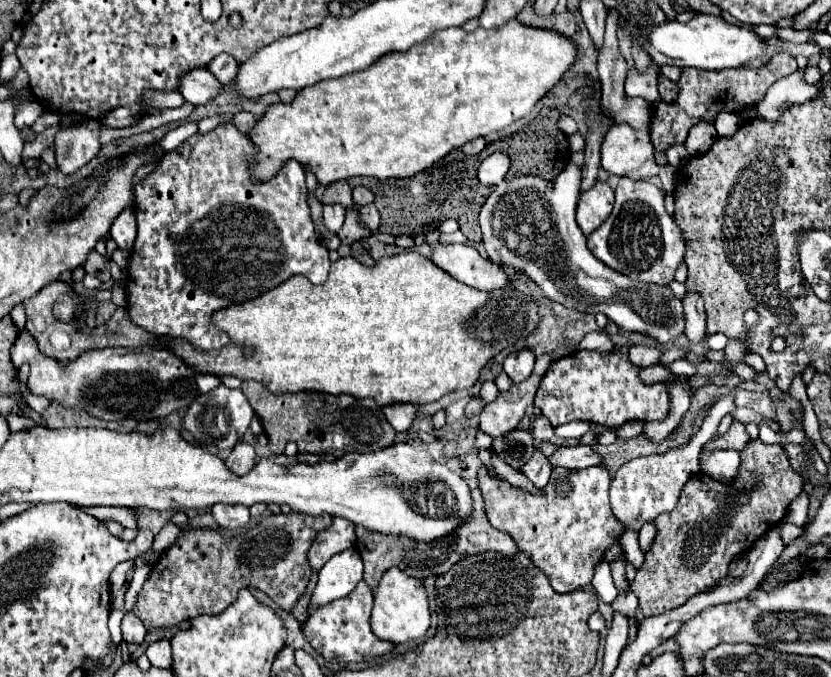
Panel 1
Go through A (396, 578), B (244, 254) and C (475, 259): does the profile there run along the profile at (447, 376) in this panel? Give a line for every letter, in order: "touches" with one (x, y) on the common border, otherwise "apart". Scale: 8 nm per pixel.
A: apart
B: touches (240, 303)
C: touches (465, 283)

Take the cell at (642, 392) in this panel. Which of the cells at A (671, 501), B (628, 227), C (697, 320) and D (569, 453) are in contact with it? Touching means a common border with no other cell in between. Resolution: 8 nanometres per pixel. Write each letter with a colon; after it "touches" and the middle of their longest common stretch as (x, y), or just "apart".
A: apart
B: apart
C: apart
D: apart

